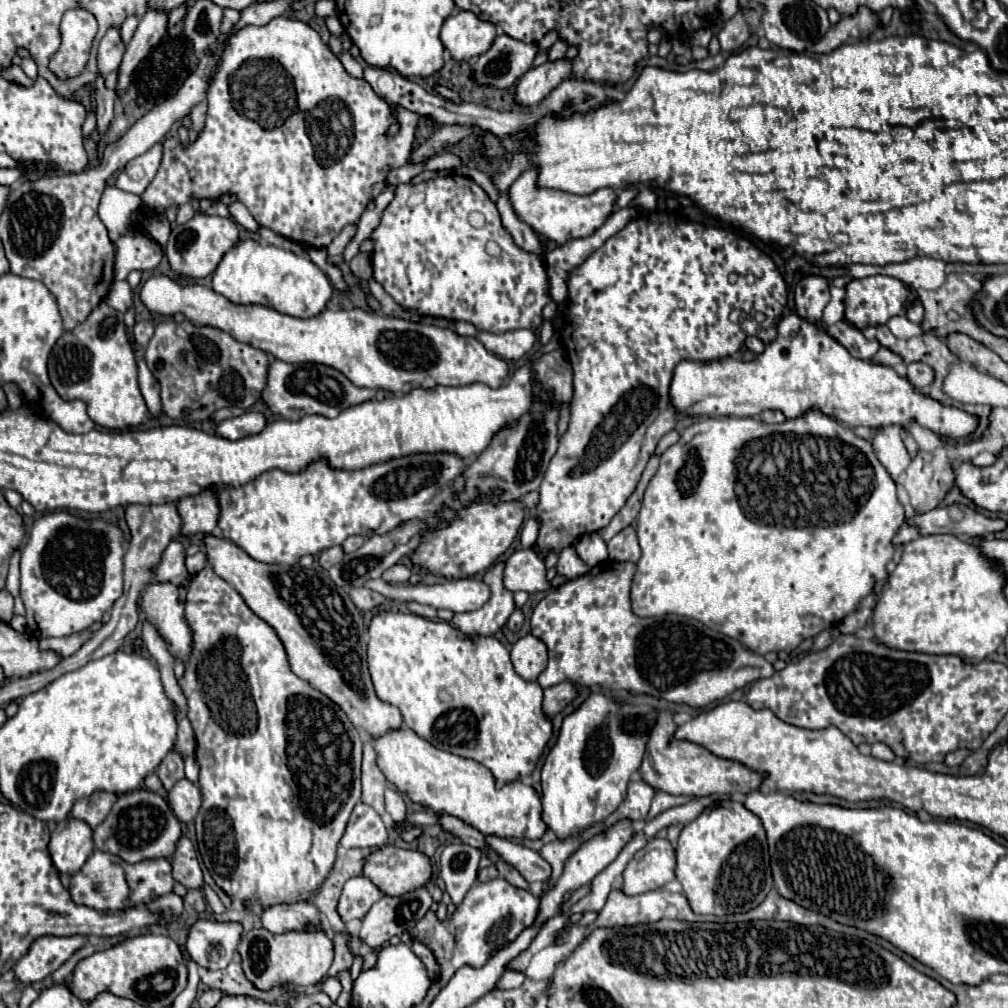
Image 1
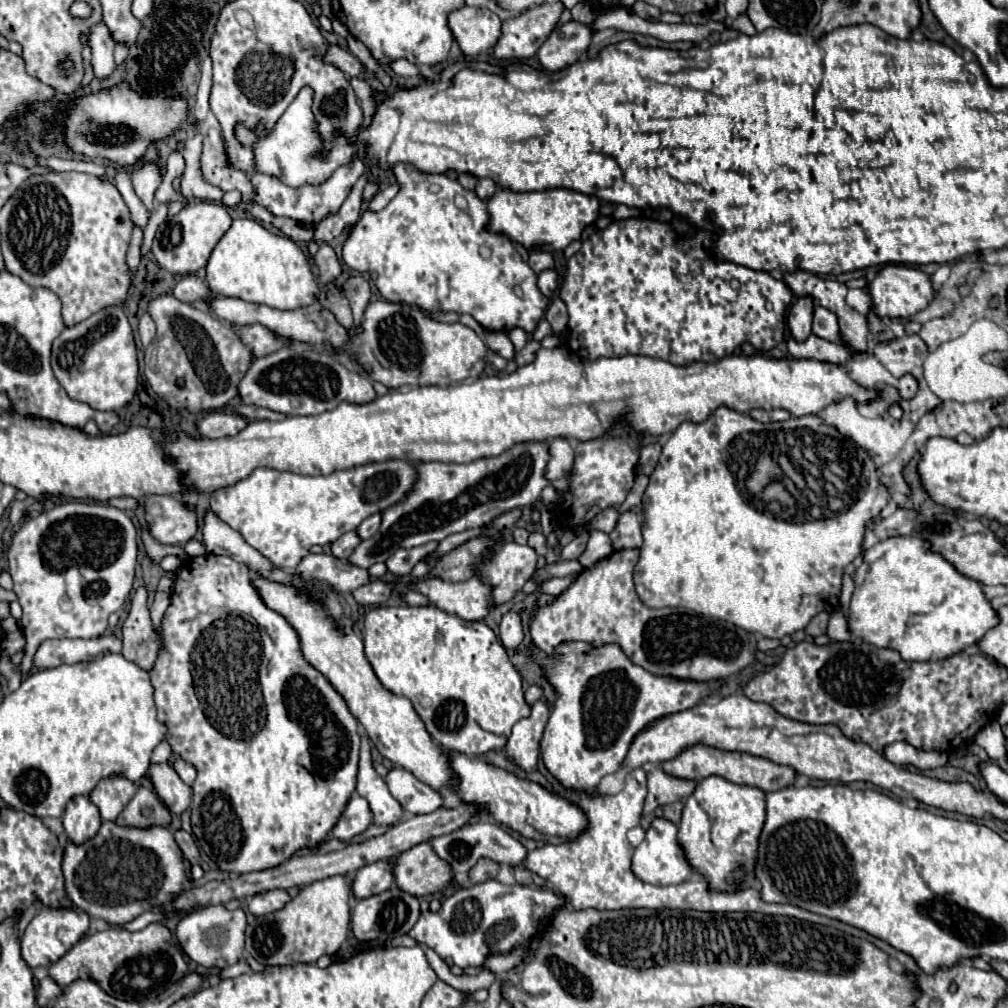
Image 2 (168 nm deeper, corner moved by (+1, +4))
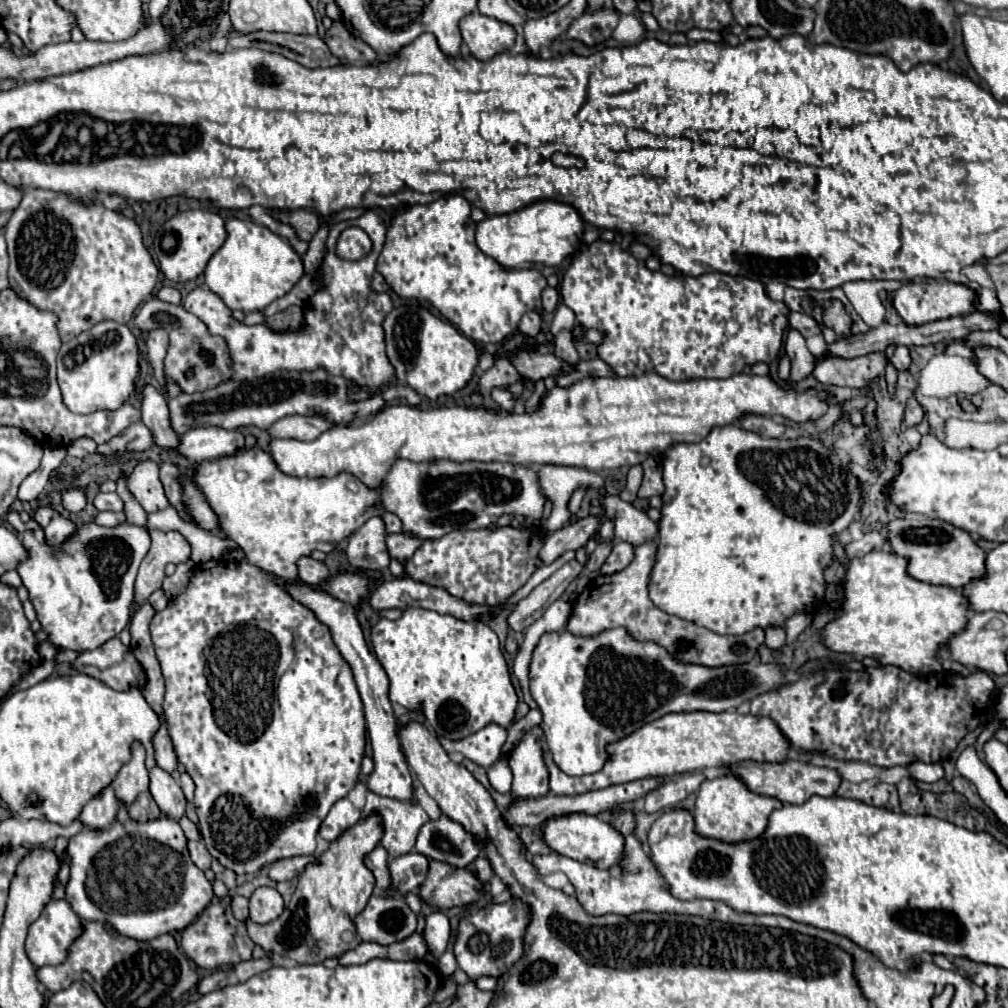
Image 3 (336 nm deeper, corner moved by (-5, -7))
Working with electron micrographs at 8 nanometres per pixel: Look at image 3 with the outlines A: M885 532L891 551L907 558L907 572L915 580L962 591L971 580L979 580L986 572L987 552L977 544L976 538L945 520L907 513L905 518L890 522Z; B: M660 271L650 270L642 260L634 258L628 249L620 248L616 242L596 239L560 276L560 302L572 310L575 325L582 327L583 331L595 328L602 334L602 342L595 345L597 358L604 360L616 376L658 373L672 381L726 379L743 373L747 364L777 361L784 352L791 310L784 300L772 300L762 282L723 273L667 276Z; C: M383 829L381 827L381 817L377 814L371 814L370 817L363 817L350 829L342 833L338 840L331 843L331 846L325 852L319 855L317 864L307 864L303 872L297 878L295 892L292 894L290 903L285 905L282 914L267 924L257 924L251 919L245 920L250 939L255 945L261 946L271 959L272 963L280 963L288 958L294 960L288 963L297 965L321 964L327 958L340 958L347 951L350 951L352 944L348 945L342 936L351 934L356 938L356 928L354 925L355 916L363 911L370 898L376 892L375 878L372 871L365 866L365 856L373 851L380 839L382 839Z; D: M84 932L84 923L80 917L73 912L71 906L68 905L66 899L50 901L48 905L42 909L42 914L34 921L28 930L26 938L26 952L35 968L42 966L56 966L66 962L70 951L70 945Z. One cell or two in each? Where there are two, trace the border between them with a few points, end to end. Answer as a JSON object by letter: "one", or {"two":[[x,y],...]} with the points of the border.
{"A":"one","B":"one","C":"one","D":"one"}

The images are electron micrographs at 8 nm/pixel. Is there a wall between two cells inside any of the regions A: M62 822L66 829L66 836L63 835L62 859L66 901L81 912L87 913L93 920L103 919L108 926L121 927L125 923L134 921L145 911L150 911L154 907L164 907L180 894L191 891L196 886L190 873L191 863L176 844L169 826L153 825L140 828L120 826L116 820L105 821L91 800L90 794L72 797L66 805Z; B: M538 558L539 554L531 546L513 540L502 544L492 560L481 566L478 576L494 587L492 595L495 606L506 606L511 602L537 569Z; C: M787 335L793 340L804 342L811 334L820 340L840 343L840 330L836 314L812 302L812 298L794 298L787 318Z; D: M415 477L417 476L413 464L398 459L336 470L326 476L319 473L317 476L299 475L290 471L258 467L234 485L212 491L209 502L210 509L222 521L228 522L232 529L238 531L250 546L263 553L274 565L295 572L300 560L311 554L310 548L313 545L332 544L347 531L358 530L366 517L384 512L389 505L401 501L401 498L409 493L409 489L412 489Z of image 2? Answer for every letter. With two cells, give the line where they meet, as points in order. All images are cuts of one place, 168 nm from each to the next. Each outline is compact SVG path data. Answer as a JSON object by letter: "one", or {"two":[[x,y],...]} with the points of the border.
{"A":{"two":[[103,820],[99,829],[90,838],[82,842],[76,843],[66,838],[64,839]]},"B":"one","C":{"two":[[815,304],[812,307],[812,333]]},"D":"one"}

